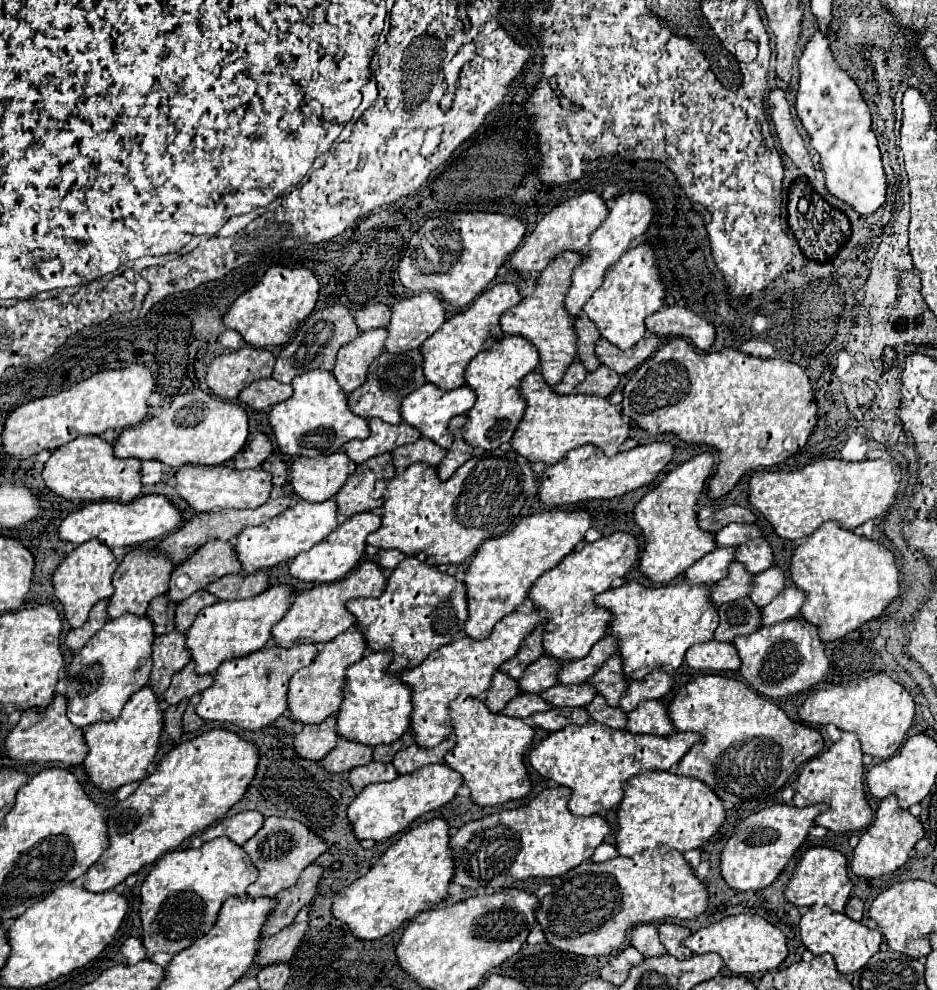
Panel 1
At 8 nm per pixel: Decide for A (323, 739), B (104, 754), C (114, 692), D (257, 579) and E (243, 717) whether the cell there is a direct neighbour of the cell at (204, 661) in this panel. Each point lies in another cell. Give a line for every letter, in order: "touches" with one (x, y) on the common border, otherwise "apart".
A: apart
B: apart
C: apart
D: touches (244, 598)
E: touches (238, 657)

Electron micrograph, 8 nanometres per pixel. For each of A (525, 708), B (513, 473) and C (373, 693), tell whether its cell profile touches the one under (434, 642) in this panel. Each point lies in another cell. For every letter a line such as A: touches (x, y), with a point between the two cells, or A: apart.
A: apart
B: touches (431, 564)
C: touches (389, 663)

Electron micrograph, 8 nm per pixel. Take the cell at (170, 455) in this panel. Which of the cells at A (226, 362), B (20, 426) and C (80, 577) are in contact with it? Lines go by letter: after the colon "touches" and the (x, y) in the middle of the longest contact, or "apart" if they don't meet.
A: touches (220, 397)
B: touches (133, 425)
C: apart

